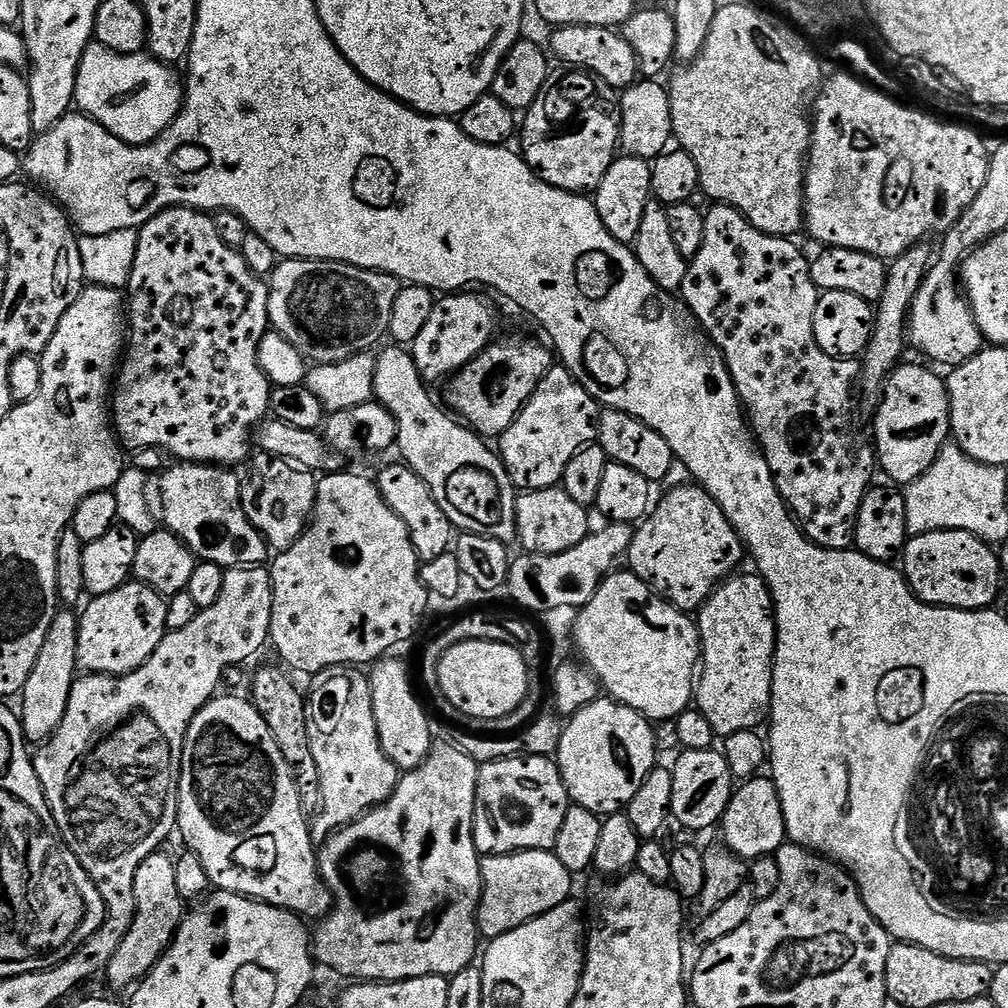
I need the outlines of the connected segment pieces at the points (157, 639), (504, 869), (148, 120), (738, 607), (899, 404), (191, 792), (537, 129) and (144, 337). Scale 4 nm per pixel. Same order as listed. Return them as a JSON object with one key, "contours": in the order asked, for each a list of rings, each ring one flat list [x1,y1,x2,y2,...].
{"contours":[[[139,582,123,584,110,594,93,596,83,608,84,613,81,611,78,616,80,629,76,667,84,674,125,676,144,665,166,634,168,606,165,597]],[[555,851,510,852,506,856,484,856,480,861,484,892,480,895,480,911,476,913,478,932,481,937,501,936,566,902,573,895,573,873,556,857]],[[93,42,85,48,82,62,78,66,75,107,83,115,97,120,103,128,110,130,110,134,114,134,122,142,131,145,153,143,176,121,181,108,184,107,186,88,182,83,181,73,179,76,176,71,177,69,173,65,164,64,151,55,118,54,106,46]],[[733,575,698,609,702,667,694,688,695,707,710,722,717,737,759,729,772,711,772,661,776,658,776,614,772,593,759,575]],[[904,362,893,368,880,398,874,439,878,468,893,480,889,480,893,485,907,486,922,478,922,474,934,466,938,454,949,443,952,411,948,386,943,375,939,376,920,364]],[[217,695,190,722,188,733,184,736,182,750,182,766,180,767,180,797,178,798,178,814,176,815,178,836,185,840,187,851,192,852,202,862,208,875,209,885,221,892,233,892,239,896,246,896,250,900,261,900,263,904,272,904,276,908,285,908,287,912,295,912,301,918,316,916,320,918,327,913,332,904,332,890,320,877,320,862,318,848,312,838,309,817,302,810,302,802,298,794,296,778,292,775,292,768,282,758,282,750,278,750,278,742,274,742,274,734,270,734,270,726,262,718,260,711,251,699,240,696]],[[583,70,565,72,568,72,565,76,560,76,557,80,555,77,551,82,545,84,540,97,523,113,522,131,518,136,518,144,520,140,521,146,519,145,519,147,522,149,526,163,547,184,567,192,592,194,602,182,602,178,606,178,606,170,610,170,613,160,618,155,620,142,618,92,593,72]],[[167,208,164,212,158,213,153,220,146,222,143,228,139,229,139,234,134,266,126,285,126,324,130,329,130,335,126,340,126,355,118,368,118,383,110,396,110,416,114,421,114,431,121,445,128,450,159,448,169,457,176,456,172,458,180,462,237,466,236,464,242,463,244,459,249,459,248,451,254,448,254,433,269,419,272,406,274,386,266,378,258,362,260,343,264,335,270,331,269,285,246,264,246,258,240,250,226,246,226,242,222,242,215,219,197,208]]]}

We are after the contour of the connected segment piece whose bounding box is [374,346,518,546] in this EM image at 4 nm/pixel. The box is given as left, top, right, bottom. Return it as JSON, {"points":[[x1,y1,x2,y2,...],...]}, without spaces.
{"points":[[404,346,391,347,376,356,374,396,383,408,390,410,396,423,395,447,400,448,399,459,430,486,430,494,434,494,438,506,450,518,453,529,515,545,518,490,510,482,510,474,499,455,493,449,491,452,484,445,487,443,451,411,436,405,411,351]]}

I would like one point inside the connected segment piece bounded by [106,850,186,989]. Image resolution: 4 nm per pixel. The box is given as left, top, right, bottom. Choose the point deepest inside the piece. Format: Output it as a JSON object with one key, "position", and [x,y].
{"position":[160,908]}

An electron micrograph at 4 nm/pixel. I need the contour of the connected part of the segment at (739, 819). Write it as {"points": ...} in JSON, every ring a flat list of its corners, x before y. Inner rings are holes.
{"points":[[753,778,745,780,732,793,732,801,724,812,722,829,723,843,736,856,741,856,746,862,770,856,786,843,784,830,784,811,775,784,771,779]]}

